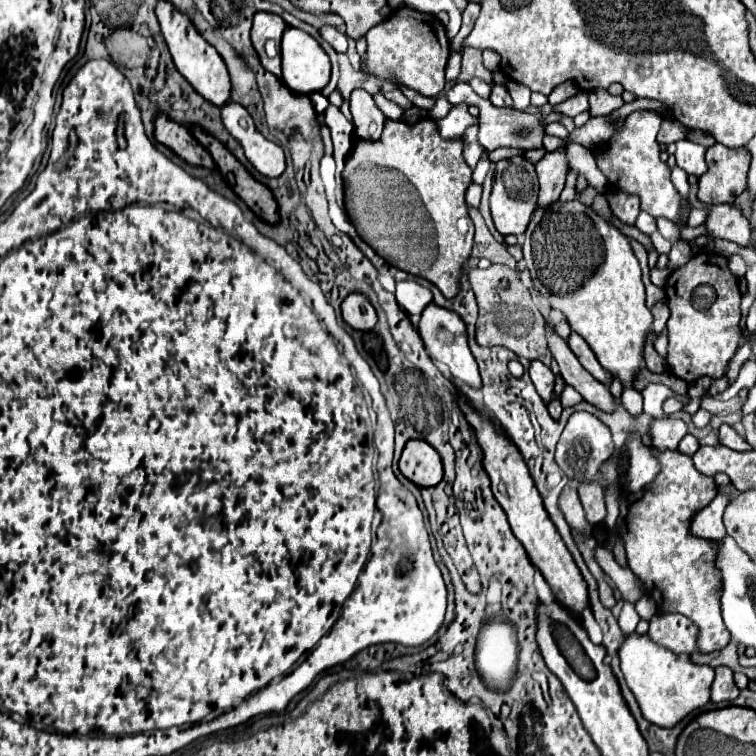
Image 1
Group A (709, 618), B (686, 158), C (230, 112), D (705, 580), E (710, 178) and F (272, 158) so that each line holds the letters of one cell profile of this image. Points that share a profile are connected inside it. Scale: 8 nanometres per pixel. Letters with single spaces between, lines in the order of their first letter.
A D
B
C F
E

